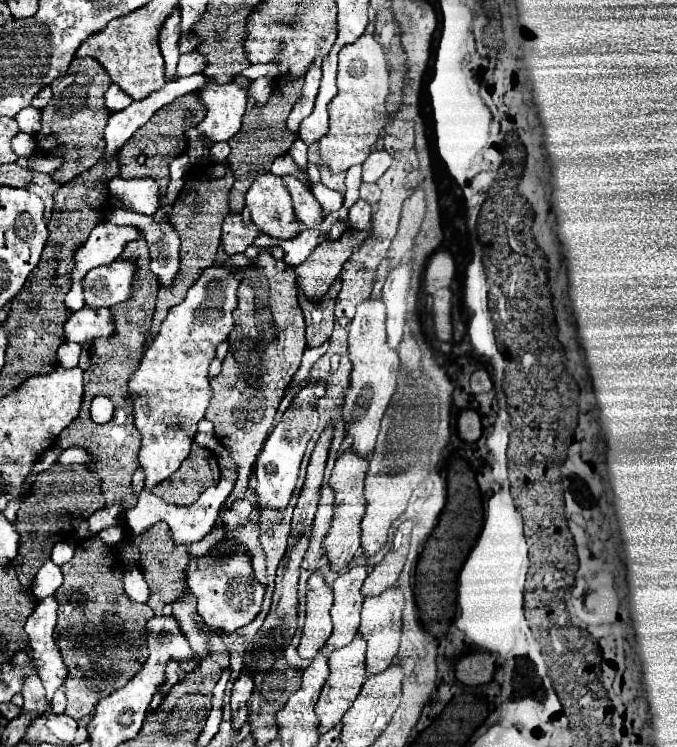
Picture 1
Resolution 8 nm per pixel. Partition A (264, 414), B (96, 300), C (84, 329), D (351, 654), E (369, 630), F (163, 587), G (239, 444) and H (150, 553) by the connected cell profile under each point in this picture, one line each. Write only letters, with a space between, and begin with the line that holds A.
A G
B
C
D
E
F H

